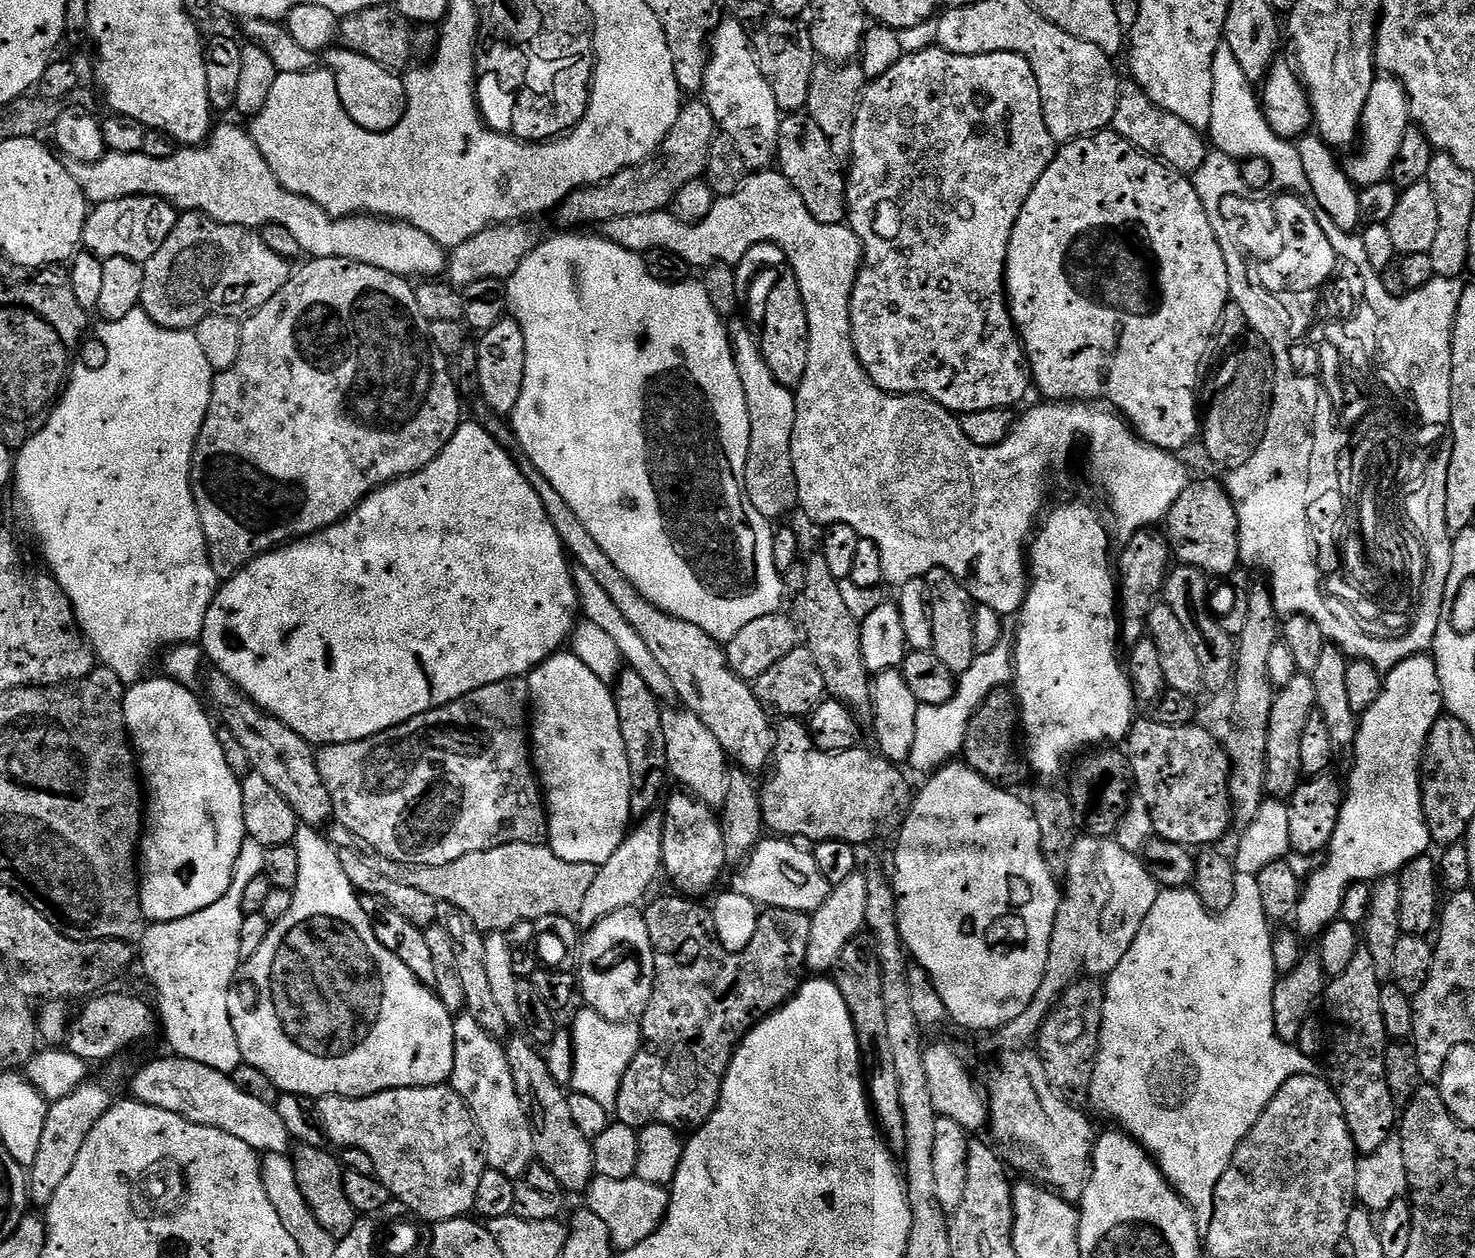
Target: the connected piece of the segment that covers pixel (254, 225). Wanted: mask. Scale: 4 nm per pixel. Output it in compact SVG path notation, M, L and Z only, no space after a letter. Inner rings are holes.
M217 123L209 137L199 146L184 146L170 158L150 158L143 152L134 154L118 154L108 152L100 160L87 164L81 160L73 160L68 164L68 173L78 182L84 191L84 197L93 205L102 202L114 202L127 196L160 196L169 200L173 206L184 212L200 212L204 216L214 218L220 224L233 224L243 228L259 230L268 224L286 226L290 234L298 242L301 253L308 258L346 258L357 260L366 266L378 266L378 270L386 270L395 276L413 278L436 278L445 271L446 250L430 234L418 230L403 220L377 218L367 214L341 216L339 218L326 214L322 206L318 206L310 198L294 194L283 188L266 158L258 150L251 135L244 132L236 124Z

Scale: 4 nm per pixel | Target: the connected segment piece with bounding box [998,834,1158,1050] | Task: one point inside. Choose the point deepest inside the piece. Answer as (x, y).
(1106, 892)

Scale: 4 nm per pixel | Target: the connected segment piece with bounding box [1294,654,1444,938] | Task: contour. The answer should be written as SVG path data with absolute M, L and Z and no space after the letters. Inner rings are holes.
M1431 655L1411 656L1394 666L1384 677L1384 689L1378 694L1378 702L1370 706L1358 720L1356 730L1356 755L1350 765L1342 814L1338 818L1338 830L1334 830L1332 845L1328 847L1324 868L1313 874L1302 888L1300 905L1296 908L1295 927L1301 937L1319 937L1320 933L1337 919L1351 884L1375 882L1382 876L1399 873L1414 858L1425 855L1432 844L1432 835L1424 817L1420 793L1420 762L1424 747L1434 722L1442 715L1444 695L1440 692L1438 670Z

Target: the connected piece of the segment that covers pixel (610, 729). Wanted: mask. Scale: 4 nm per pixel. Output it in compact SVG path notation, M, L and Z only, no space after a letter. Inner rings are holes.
M561 650L548 660L544 660L533 672L528 673L528 695L530 697L530 751L534 771L538 783L546 797L546 811L548 813L548 839L552 852L558 858L566 858L566 862L586 862L597 866L605 864L618 850L620 843L630 828L632 811L630 810L630 762L626 762L626 742L622 742L622 730L618 730L618 710L614 706L611 687L600 681L600 676L595 672L592 664L582 662L571 651Z

